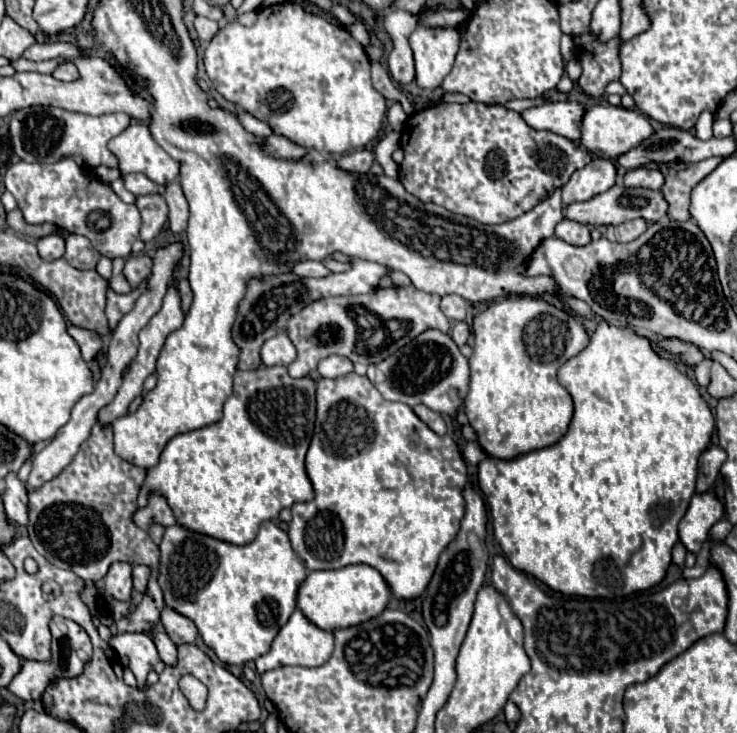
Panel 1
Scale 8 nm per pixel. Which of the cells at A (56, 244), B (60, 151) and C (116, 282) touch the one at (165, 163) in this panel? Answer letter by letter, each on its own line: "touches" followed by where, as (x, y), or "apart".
A: apart
B: touches (111, 139)
C: apart

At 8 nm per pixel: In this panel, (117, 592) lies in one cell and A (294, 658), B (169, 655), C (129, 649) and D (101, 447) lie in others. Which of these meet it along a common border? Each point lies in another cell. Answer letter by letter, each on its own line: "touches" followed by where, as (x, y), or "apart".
A: apart
B: apart
C: apart
D: touches (112, 564)

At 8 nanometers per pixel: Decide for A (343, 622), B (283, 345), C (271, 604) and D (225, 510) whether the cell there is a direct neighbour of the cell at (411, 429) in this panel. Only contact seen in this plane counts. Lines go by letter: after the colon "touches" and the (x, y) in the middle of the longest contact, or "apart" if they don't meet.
A: touches (359, 563)
B: apart
C: touches (295, 552)
D: touches (307, 451)

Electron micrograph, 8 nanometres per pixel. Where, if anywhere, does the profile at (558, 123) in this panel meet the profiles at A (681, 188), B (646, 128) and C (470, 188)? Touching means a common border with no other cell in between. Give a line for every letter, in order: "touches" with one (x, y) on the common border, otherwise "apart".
A: apart
B: touches (581, 124)
C: touches (547, 130)

